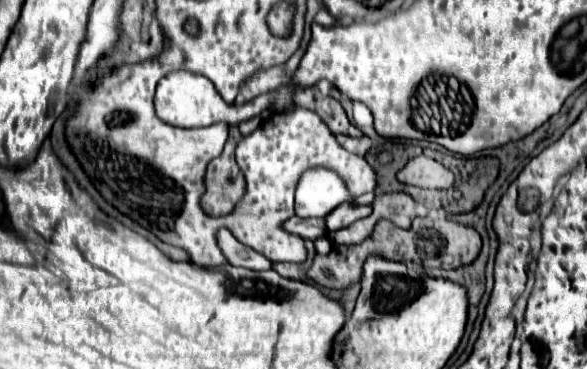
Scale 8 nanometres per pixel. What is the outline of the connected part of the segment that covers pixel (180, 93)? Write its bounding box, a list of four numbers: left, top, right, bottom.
[154,70,294,128]

